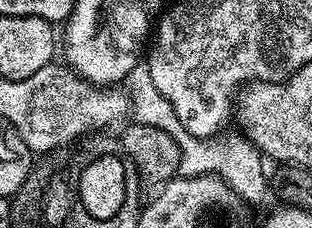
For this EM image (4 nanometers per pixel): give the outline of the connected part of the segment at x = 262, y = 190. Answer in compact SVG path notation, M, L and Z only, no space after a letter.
M140 61L127 72L124 78L128 96L131 98L130 114L132 120L144 128L161 127L167 134L173 135L182 151L179 160L179 172L182 177L199 177L201 175L217 175L244 202L259 205L269 197L269 173L263 170L265 158L254 145L243 135L237 135L228 145L217 145L214 138L200 138L189 135L184 125L173 111L172 104L158 91L153 84L153 77L145 61Z

